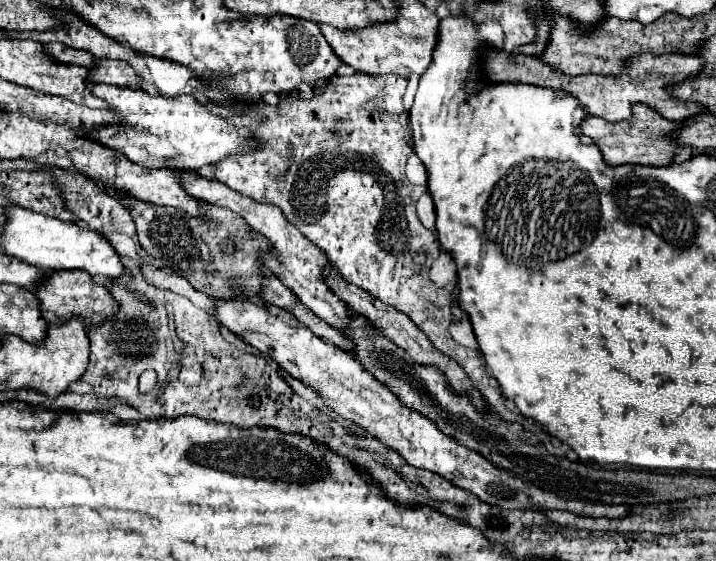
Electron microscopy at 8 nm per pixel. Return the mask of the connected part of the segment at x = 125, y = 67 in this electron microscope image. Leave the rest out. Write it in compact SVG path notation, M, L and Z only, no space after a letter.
M96 59L90 67L90 81L94 83L112 83L118 87L140 87L140 77L126 61L116 59Z

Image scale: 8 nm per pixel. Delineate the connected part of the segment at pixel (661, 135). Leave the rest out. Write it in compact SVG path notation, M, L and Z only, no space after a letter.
M636 103L632 107L632 117L620 123L610 123L600 117L588 117L582 125L582 133L592 137L592 141L600 147L604 161L608 165L624 165L624 163L634 163L634 165L652 165L652 167L662 167L670 165L674 151L680 147L678 141L674 141L670 135L678 131L678 123L664 119L656 109Z

